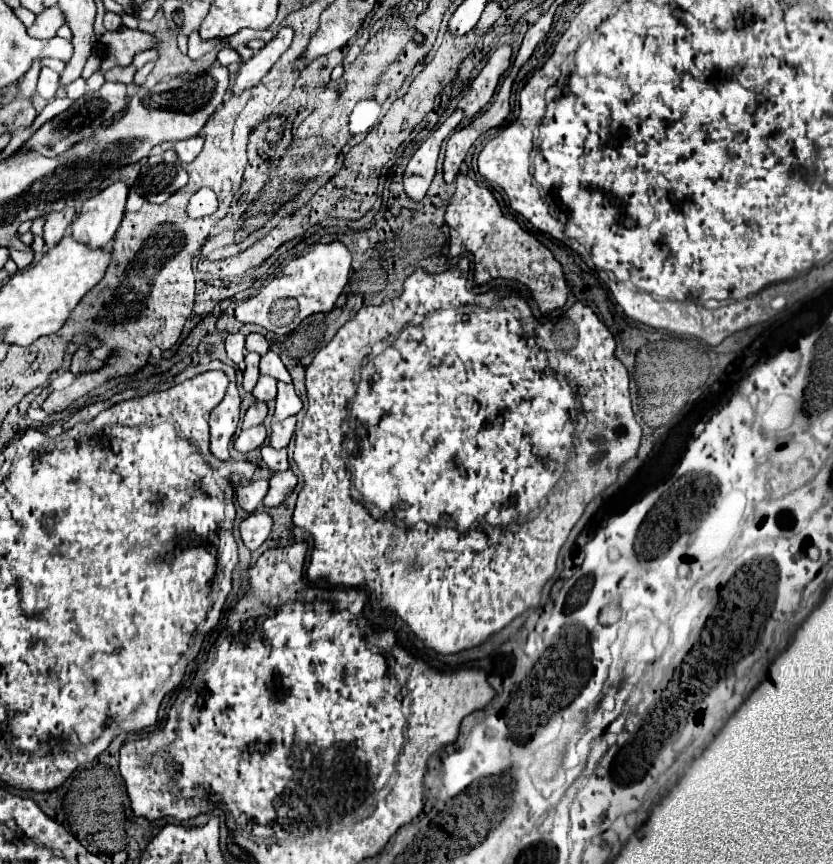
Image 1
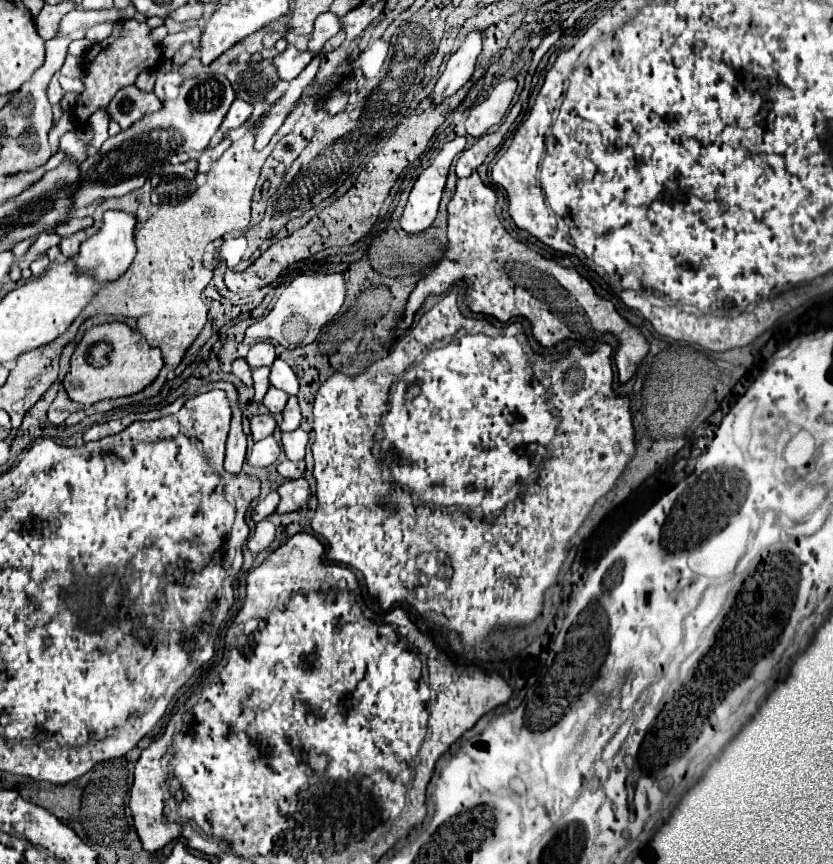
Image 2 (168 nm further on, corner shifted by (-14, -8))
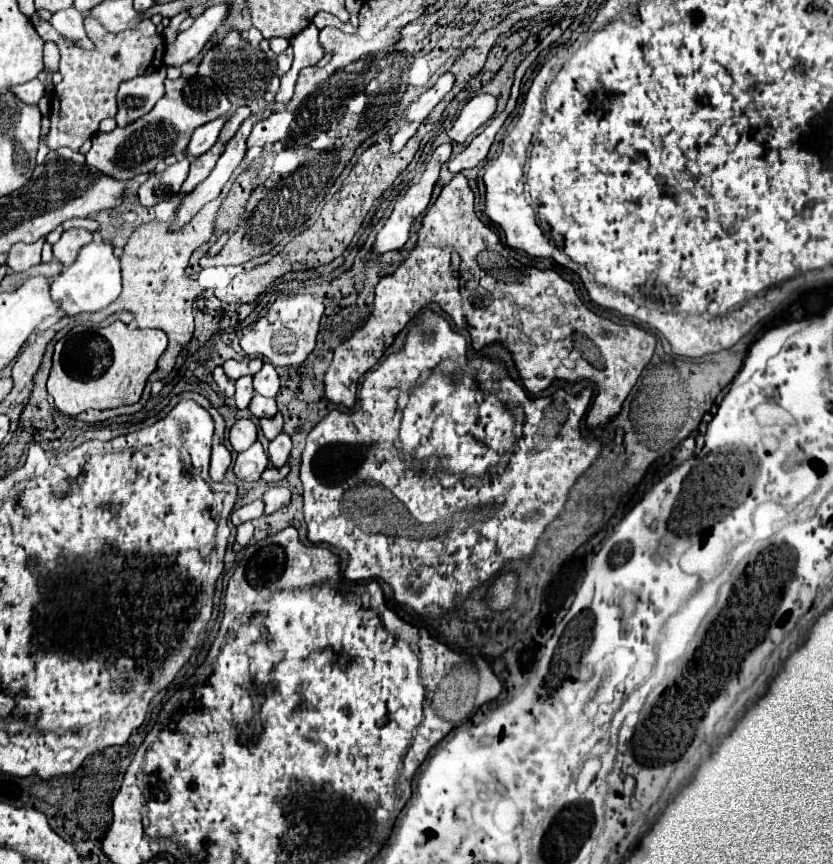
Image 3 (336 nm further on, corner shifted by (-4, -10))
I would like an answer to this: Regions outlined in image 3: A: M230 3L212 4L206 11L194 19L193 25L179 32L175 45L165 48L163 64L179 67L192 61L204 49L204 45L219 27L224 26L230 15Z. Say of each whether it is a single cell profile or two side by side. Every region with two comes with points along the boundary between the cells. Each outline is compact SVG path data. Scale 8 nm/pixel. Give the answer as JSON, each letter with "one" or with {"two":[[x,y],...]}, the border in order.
{"A":"one"}

